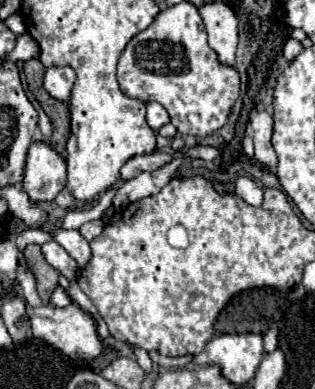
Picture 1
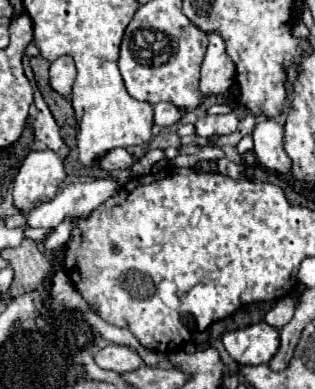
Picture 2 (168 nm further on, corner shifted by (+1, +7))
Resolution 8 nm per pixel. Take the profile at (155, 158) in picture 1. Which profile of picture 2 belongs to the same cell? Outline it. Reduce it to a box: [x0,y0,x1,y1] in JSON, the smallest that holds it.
[97,148,135,172]

